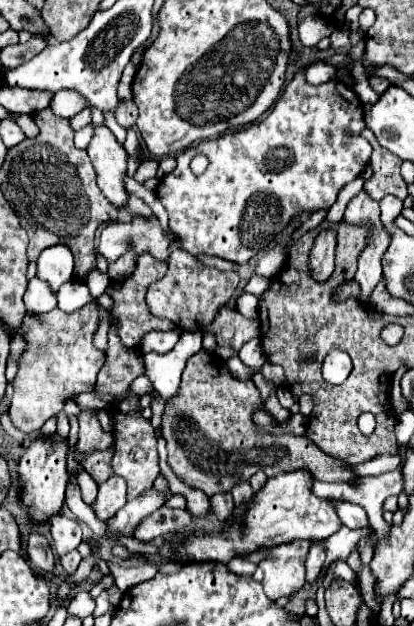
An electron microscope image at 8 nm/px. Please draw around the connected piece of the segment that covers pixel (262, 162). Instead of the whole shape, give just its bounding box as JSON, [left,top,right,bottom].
[156,67,372,263]

